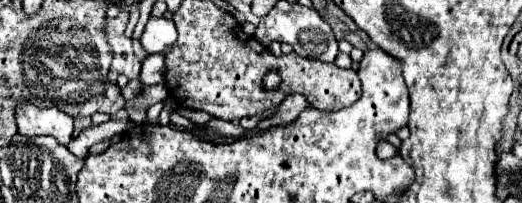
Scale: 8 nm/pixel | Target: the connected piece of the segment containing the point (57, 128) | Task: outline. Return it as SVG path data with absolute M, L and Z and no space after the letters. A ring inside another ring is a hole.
M23 103L17 109L17 125L19 133L25 137L49 135L61 145L67 145L73 139L73 117L65 115L57 107L39 109L29 103Z

